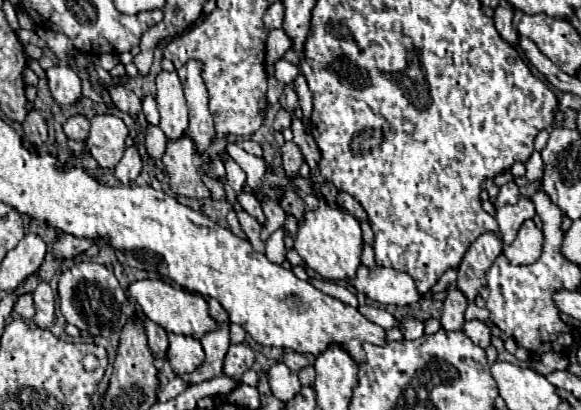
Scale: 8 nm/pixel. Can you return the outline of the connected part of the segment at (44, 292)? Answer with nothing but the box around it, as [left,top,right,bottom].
[34,281,54,329]

